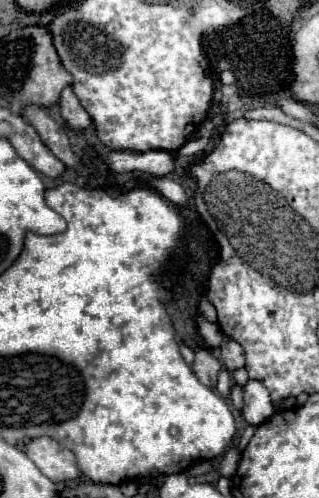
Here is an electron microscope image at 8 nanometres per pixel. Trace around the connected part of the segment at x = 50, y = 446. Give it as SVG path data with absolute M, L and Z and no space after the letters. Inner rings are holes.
M49 436L29 440L25 444L25 454L41 470L41 474L53 482L63 482L79 476L79 468L71 452L67 452L67 448Z

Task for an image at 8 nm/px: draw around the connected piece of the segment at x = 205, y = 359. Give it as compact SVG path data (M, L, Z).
M195 350L193 374L207 388L215 388L217 386L217 374L219 374L219 370L221 370L221 364L219 364L219 360L209 350Z

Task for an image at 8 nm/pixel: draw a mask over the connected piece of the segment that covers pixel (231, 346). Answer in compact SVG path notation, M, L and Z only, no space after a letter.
M225 338L221 342L221 360L225 364L227 370L237 370L237 368L243 368L245 366L245 356L243 356L243 348L231 340L231 338Z

